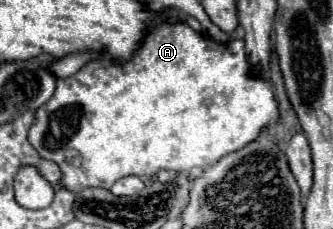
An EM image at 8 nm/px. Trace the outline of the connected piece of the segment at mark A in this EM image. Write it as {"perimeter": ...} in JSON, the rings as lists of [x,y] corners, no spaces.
{"perimeter":[[[160,23],[152,33],[148,33],[148,37],[144,39],[142,49],[126,63],[126,65],[116,65],[110,59],[92,59],[88,61],[76,75],[68,77],[68,79],[58,79],[56,81],[56,91],[50,97],[48,103],[44,103],[42,107],[38,107],[34,111],[34,123],[28,131],[28,141],[30,145],[38,151],[38,155],[42,159],[54,161],[60,171],[60,185],[66,187],[72,193],[80,193],[86,187],[102,187],[102,189],[110,189],[118,179],[128,177],[128,175],[136,175],[136,177],[154,177],[160,169],[174,169],[174,171],[189,171],[189,181],[192,183],[195,178],[195,171],[199,171],[199,167],[208,167],[212,163],[216,163],[220,157],[238,151],[240,147],[244,147],[246,143],[254,141],[260,131],[269,128],[273,121],[278,121],[278,105],[272,93],[272,85],[268,79],[262,77],[254,77],[250,73],[250,65],[246,59],[246,51],[244,51],[244,41],[236,39],[236,41],[228,41],[228,43],[216,43],[196,31],[192,31],[186,23]]]}

